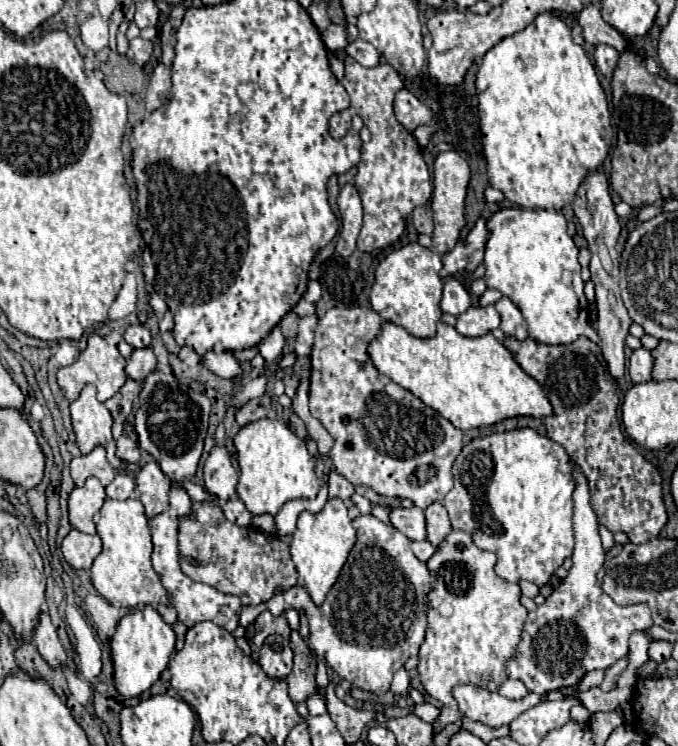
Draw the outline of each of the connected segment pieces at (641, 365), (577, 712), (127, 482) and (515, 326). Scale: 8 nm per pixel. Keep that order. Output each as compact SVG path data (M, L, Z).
M638 348L632 352L630 364L628 364L628 374L634 384L652 380L652 368L654 368L654 358L652 358L650 350Z
M574 706L572 708L572 720L574 722L578 722L578 724L582 724L582 728L590 728L590 712L584 708L584 706Z
M118 474L112 484L106 486L106 496L114 500L128 500L134 496L134 478L126 474Z
M502 296L494 306L496 306L496 310L498 310L500 318L502 318L500 330L502 330L504 334L516 336L518 340L528 338L528 324L526 324L522 312L518 310L518 306L516 306L510 298Z

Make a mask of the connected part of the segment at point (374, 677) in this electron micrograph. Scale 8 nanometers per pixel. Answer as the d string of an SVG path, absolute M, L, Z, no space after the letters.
M360 514L358 518L354 518L354 528L356 528L356 544L350 550L350 556L322 606L314 606L308 592L302 586L294 586L282 594L276 594L270 602L266 602L266 608L274 616L280 616L288 608L304 610L310 622L308 646L342 680L348 680L352 686L358 686L362 690L384 694L386 690L390 690L390 682L396 670L400 670L410 658L410 644L408 644L410 632L426 630L426 596L430 592L432 576L428 566L420 562L410 550L410 540L392 524L384 524L370 514Z

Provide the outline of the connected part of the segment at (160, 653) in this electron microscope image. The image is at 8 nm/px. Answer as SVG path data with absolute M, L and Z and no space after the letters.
M146 606L144 610L124 616L118 622L116 634L110 640L112 662L114 662L114 682L120 694L124 696L140 696L152 684L158 682L160 674L168 668L170 656L174 654L174 630L164 622L156 608Z

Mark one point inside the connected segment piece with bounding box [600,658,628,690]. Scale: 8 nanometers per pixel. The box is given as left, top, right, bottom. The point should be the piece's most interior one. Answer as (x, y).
(612, 673)

